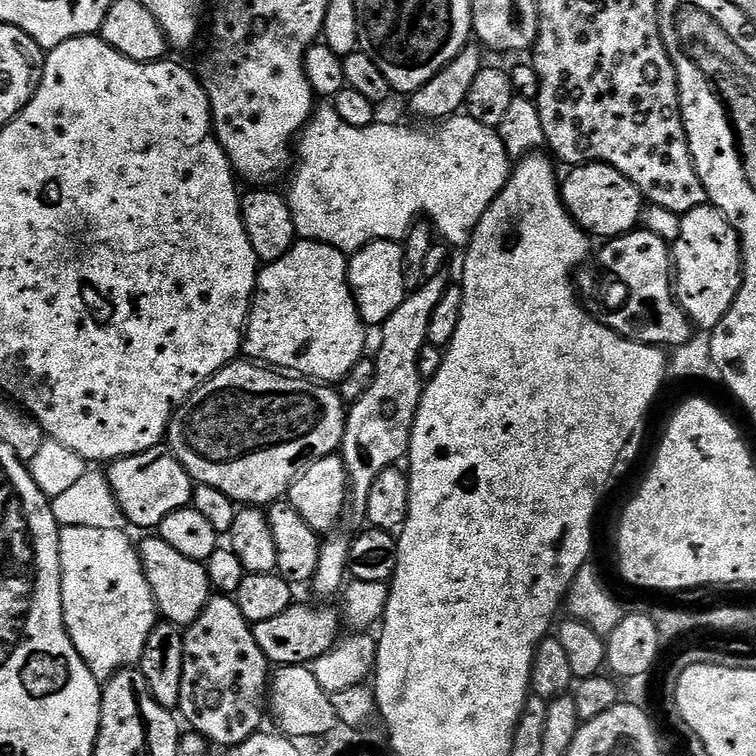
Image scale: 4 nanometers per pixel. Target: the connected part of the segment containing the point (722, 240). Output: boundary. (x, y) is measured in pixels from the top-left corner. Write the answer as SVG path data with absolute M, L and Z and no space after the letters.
M711 203L683 213L680 222L678 238L670 248L676 300L697 329L711 330L722 322L740 289L742 264L737 256L738 237L732 225L718 215Z

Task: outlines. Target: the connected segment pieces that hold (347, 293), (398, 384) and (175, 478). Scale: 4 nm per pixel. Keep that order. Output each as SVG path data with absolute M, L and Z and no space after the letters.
M297 239L292 249L282 254L282 258L263 265L256 277L256 293L252 295L248 327L244 329L243 355L273 369L287 370L317 382L339 382L354 362L365 359L366 325L360 319L352 287L348 284L348 261L349 257L334 246Z
M444 274L427 277L423 284L411 289L405 295L402 306L390 314L382 326L381 332L384 333L380 336L380 349L374 353L374 382L366 394L362 394L362 398L347 409L342 459L344 469L348 471L350 512L356 516L363 517L366 513L374 478L378 478L382 470L399 465L407 457L422 391L419 354L428 343L430 314L434 314L434 306L438 306L442 294L450 287L450 280L446 277Z
M164 446L113 460L107 465L106 475L110 490L132 528L159 529L166 514L174 514L174 510L187 508L192 503L192 476L182 466L182 462L178 462L178 458L174 458L174 454Z

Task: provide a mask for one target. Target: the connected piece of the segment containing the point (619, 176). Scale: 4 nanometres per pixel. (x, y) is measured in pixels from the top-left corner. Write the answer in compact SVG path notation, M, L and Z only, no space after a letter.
M599 162L577 164L569 172L572 173L565 180L563 177L560 184L560 196L564 200L564 209L589 237L625 236L641 223L646 201L638 186L634 186L626 174L614 170L614 166Z

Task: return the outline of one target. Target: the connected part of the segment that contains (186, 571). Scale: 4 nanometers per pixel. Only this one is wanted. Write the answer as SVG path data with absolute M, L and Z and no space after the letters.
M159 534L145 536L148 537L144 541L139 541L138 551L146 582L150 582L150 590L154 594L157 613L169 624L193 624L214 594L207 567L201 561L186 558L186 554L174 550L174 546L170 546L170 542L166 542Z

